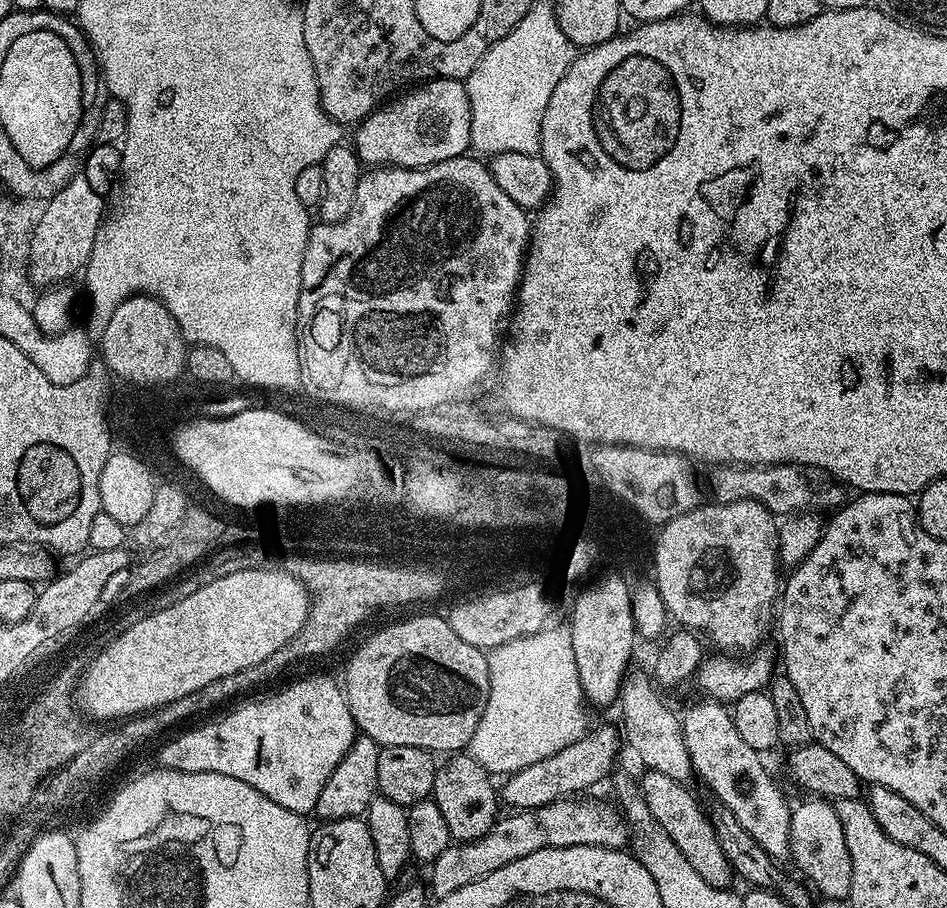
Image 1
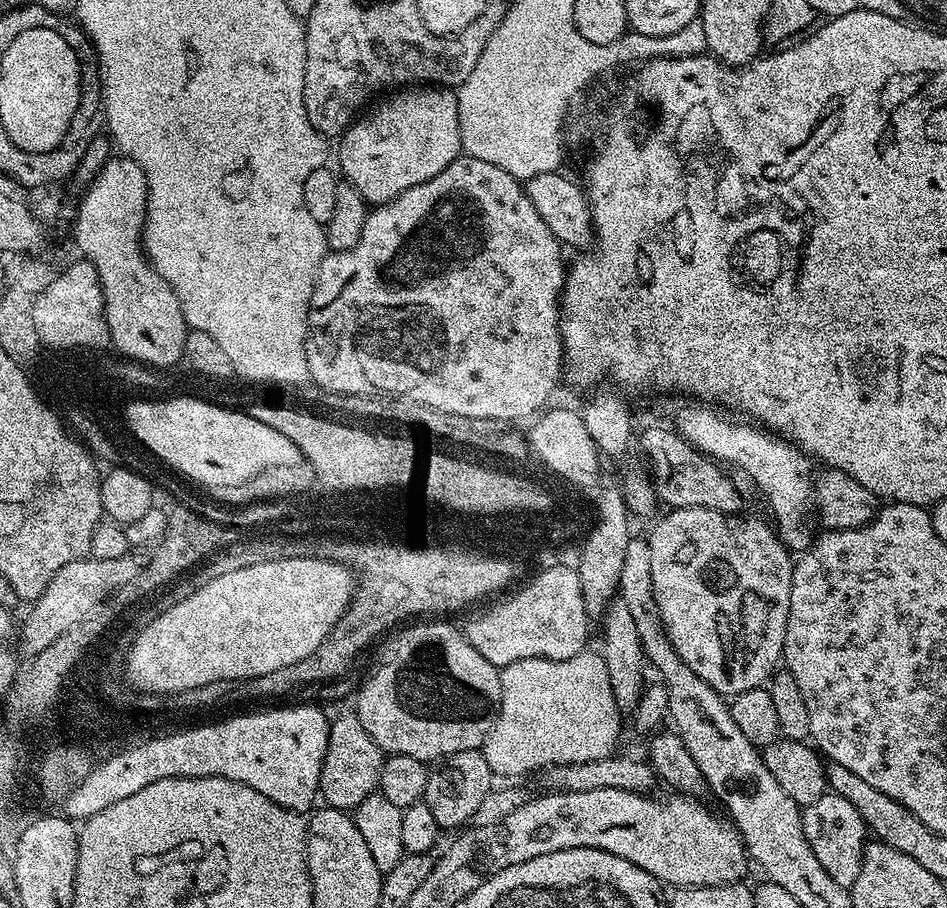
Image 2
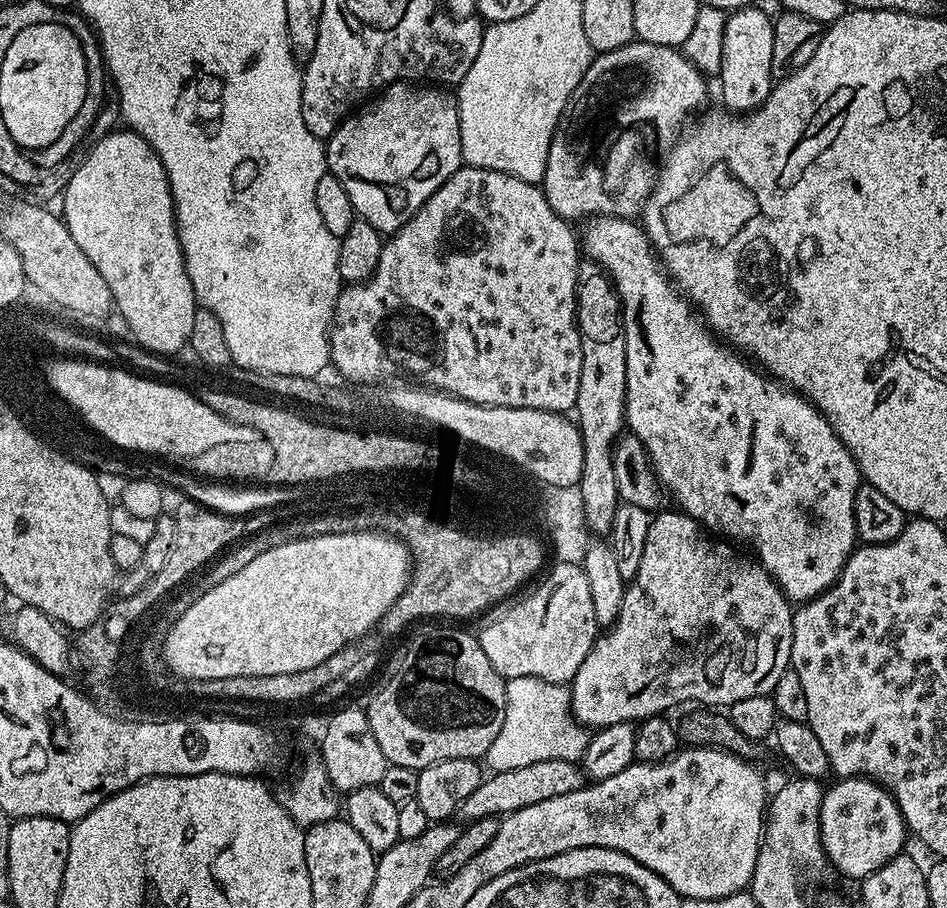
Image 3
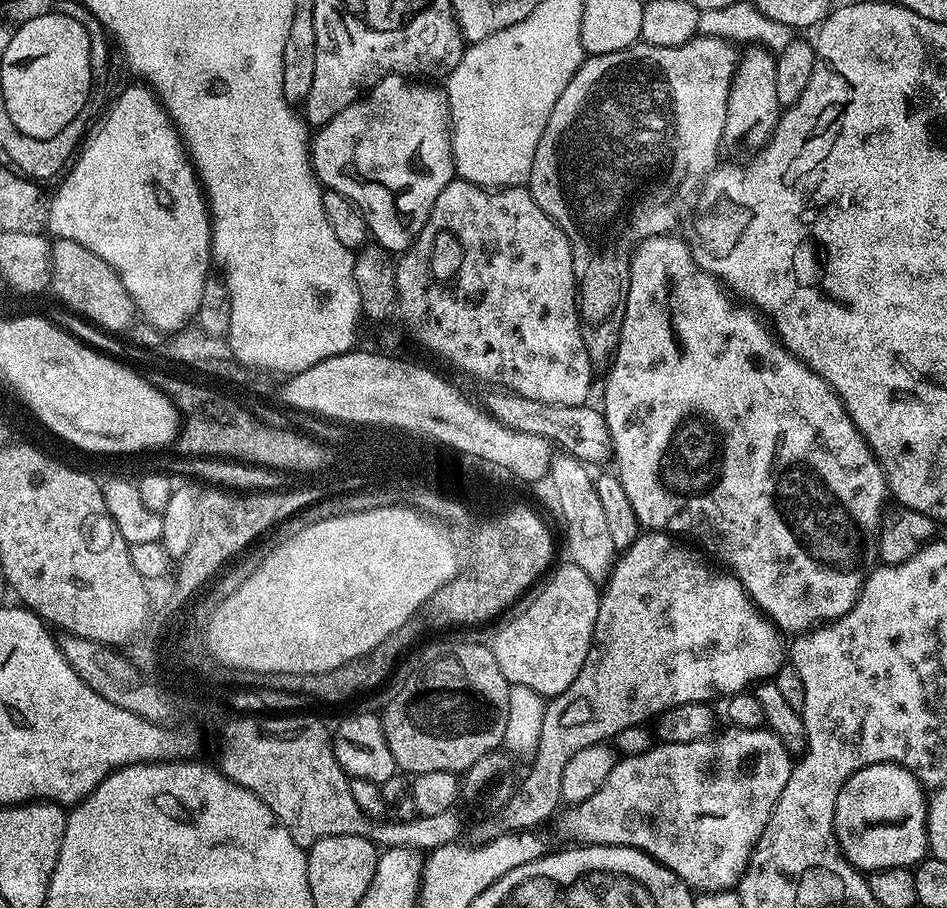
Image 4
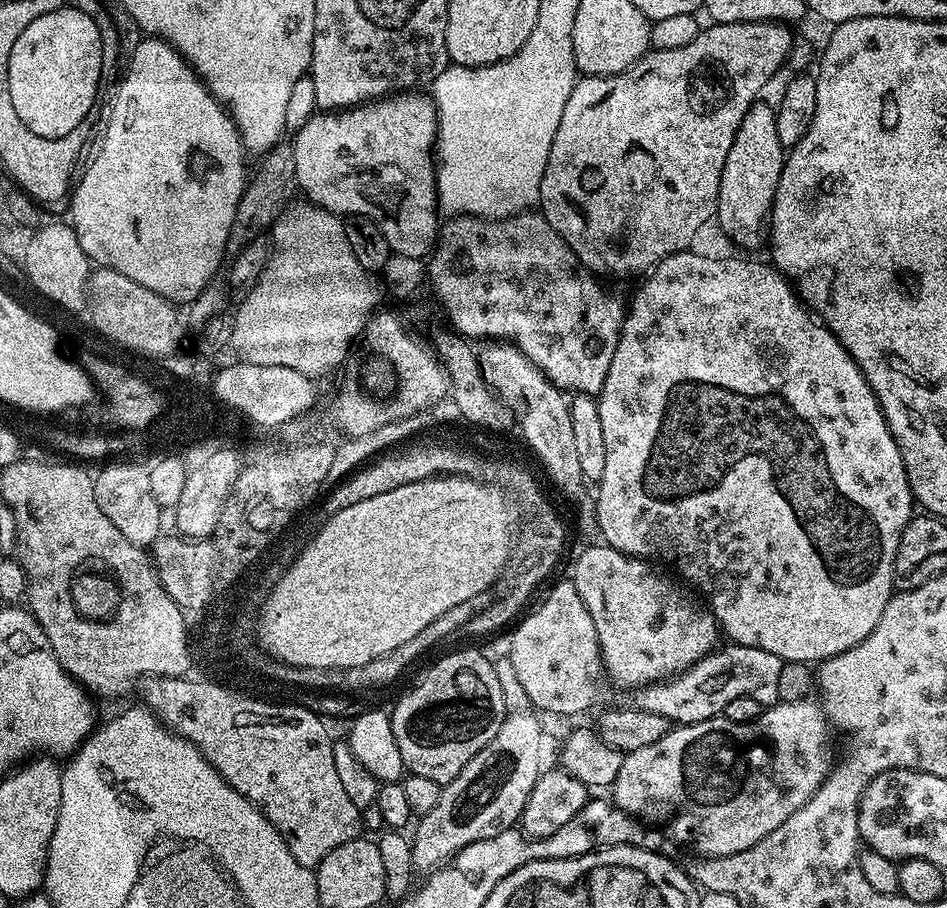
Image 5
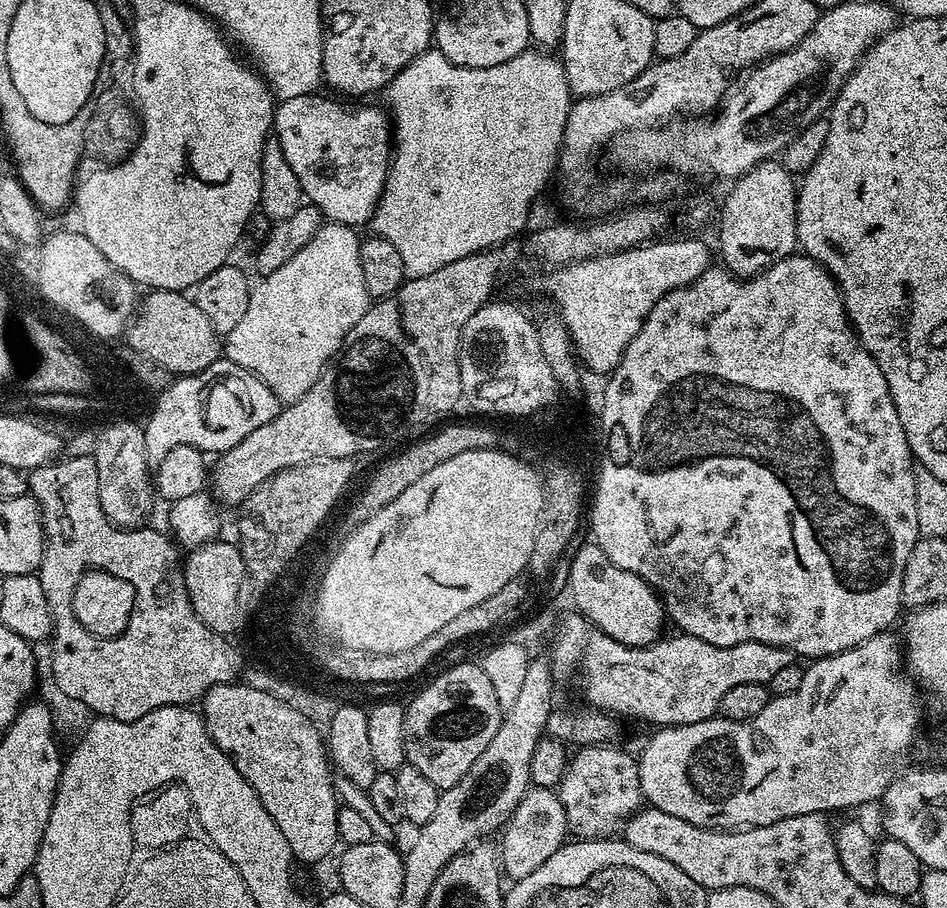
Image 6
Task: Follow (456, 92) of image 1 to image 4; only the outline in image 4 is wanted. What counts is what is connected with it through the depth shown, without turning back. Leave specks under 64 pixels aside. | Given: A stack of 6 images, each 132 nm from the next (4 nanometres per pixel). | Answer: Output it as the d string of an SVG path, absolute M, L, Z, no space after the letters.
M402 76L382 78L346 110L334 114L330 122L319 125L310 140L310 159L317 180L327 191L342 194L362 210L371 239L390 254L407 252L432 217L438 194L454 179L448 93L432 84Z

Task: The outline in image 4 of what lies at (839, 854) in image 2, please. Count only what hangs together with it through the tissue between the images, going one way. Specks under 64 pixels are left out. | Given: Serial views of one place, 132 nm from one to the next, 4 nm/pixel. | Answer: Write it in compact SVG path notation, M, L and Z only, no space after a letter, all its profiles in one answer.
M871 764L842 786L832 831L847 863L867 874L883 868L908 868L925 859L929 855L927 824L928 797L920 779L901 764Z

